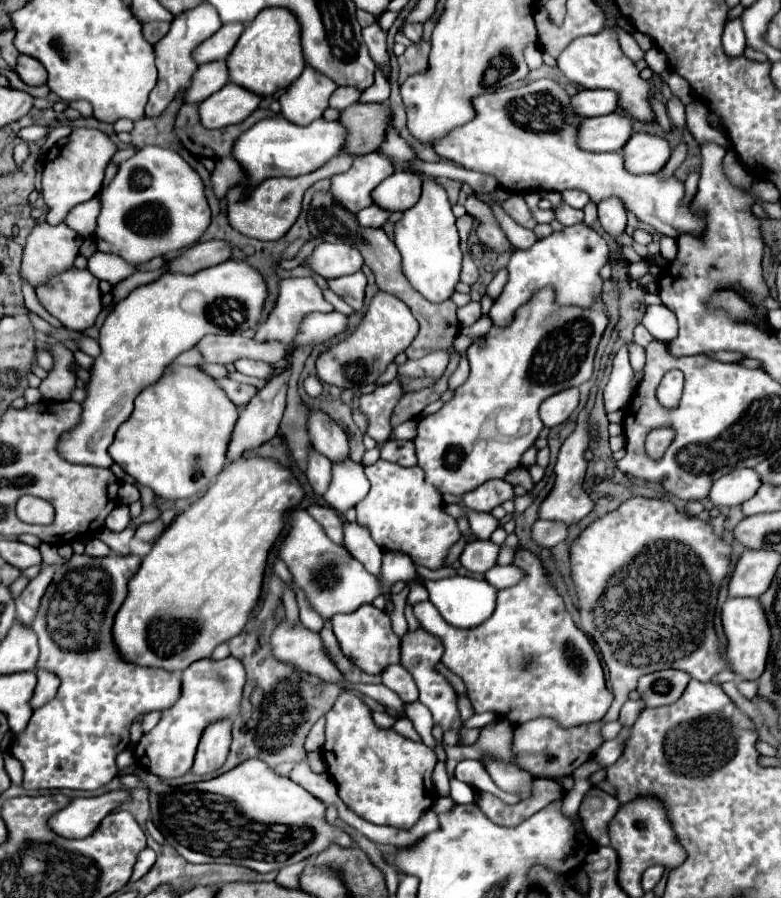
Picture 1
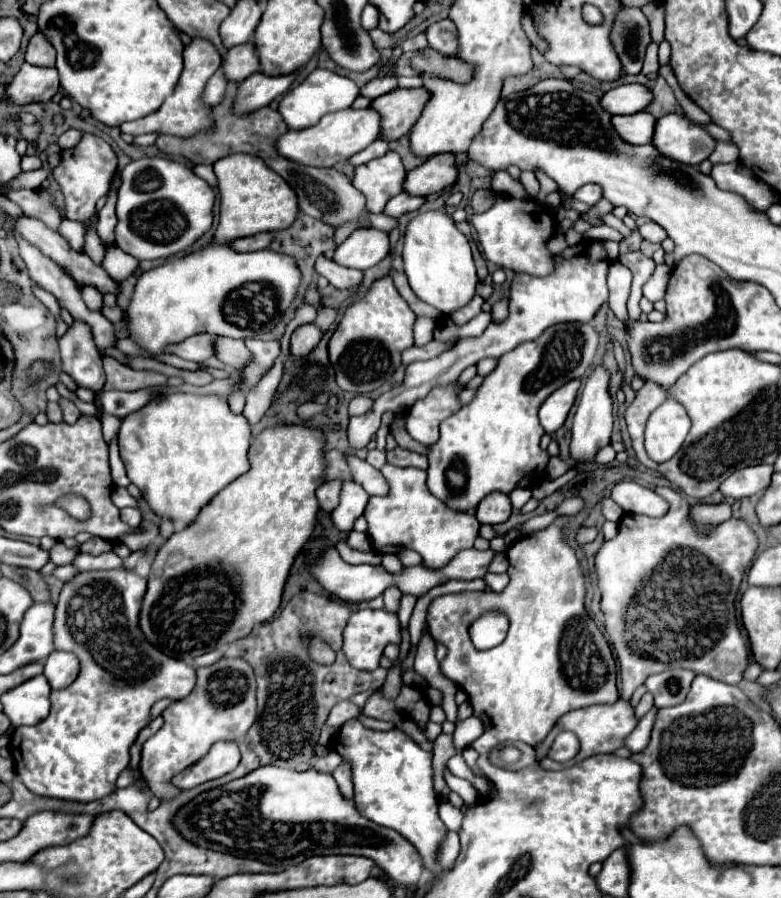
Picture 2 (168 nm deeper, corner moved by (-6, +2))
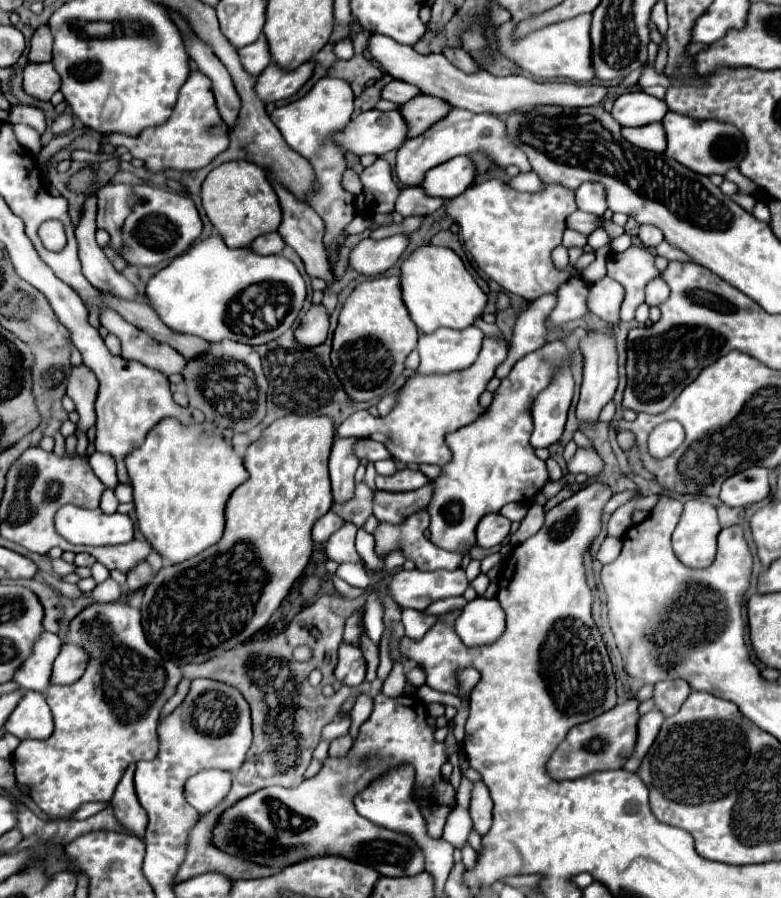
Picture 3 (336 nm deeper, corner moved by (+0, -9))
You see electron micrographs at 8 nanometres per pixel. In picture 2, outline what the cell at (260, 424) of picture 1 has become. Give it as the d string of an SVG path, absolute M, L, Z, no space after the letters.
M306 323L306 325L300 325L294 333L292 333L292 339L290 339L290 349L292 353L296 355L306 355L310 353L310 349L316 347L316 343L322 339L322 329L314 323Z

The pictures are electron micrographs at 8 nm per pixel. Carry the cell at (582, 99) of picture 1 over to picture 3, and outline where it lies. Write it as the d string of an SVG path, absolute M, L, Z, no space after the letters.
M628 92L616 98L610 114L620 126L644 126L660 122L666 112L668 106L664 100L658 100L646 92Z

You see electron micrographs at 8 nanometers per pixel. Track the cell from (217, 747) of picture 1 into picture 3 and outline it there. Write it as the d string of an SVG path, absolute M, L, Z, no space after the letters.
M202 770L196 776L190 776L184 786L184 798L200 814L208 812L228 794L232 774L224 770Z

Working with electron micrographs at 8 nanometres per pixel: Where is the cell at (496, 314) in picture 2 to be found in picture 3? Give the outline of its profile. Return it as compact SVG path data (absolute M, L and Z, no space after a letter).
M484 336L478 360L470 368L448 374L412 376L400 390L398 404L388 416L376 418L370 416L368 412L356 412L338 426L336 434L372 438L382 442L388 448L388 452L394 458L402 460L404 464L426 462L426 464L444 466L444 462L450 460L450 450L444 442L444 436L474 422L484 412L484 408L478 404L478 396L484 392L488 380L494 376L496 366L506 360L506 352L508 352L508 342L504 338Z

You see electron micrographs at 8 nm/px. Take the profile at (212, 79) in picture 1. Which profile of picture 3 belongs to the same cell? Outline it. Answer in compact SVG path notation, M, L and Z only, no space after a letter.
M260 36L254 44L240 48L238 56L240 56L244 70L252 76L258 76L270 64L270 52L268 52L268 46L266 46L266 38Z

